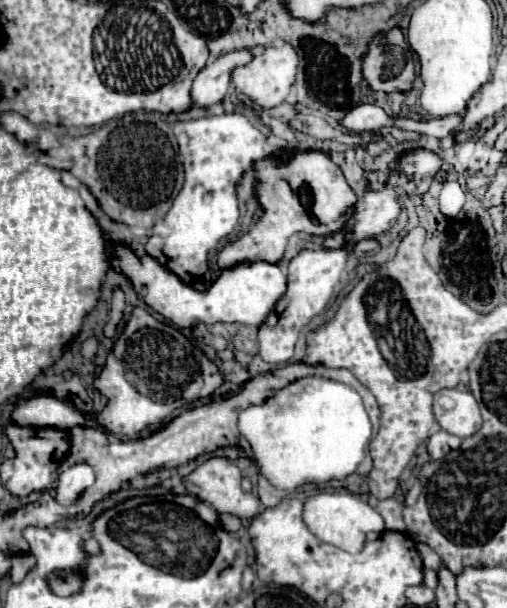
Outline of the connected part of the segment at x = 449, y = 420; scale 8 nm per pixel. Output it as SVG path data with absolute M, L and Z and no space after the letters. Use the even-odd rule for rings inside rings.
M440 390L434 396L434 416L442 430L468 438L482 426L480 408L468 390Z

